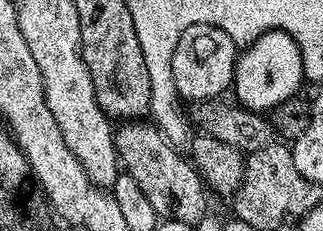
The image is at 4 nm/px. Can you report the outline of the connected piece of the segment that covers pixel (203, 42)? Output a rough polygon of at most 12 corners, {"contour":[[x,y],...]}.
{"contour":[[215,23],[178,37],[172,84],[181,100],[231,88],[238,44]]}

